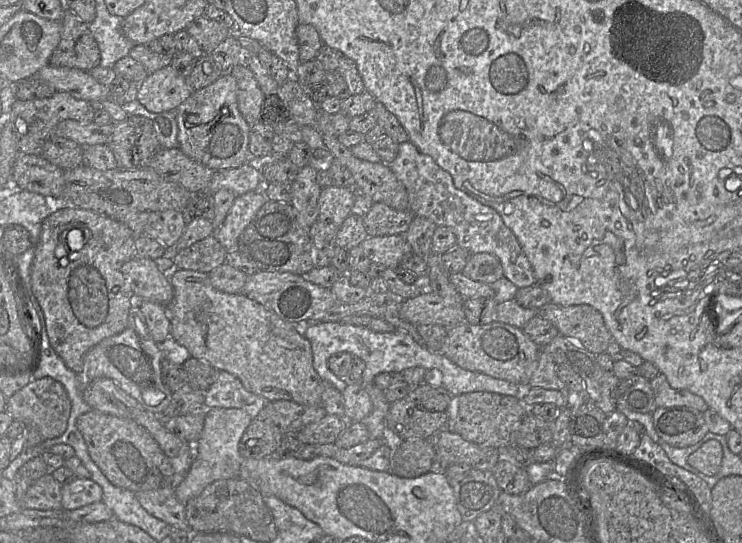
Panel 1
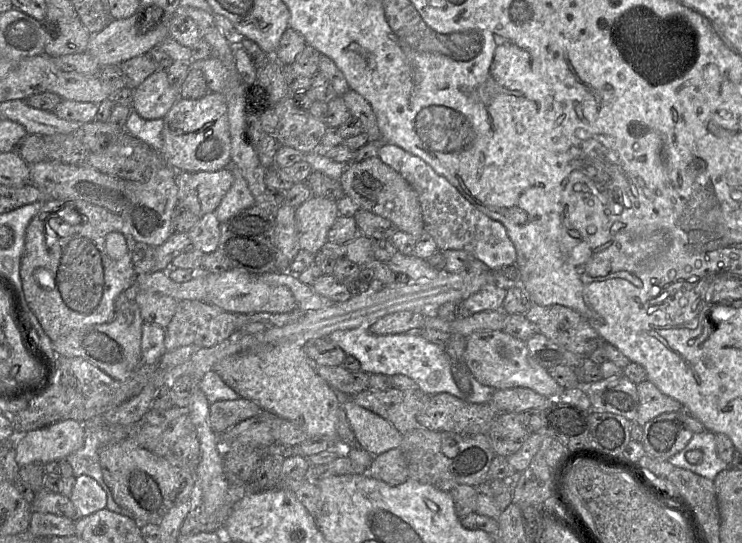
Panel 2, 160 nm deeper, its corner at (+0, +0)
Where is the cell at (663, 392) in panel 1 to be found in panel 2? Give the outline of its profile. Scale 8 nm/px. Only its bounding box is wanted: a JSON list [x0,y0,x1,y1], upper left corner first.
[632,380,683,426]

